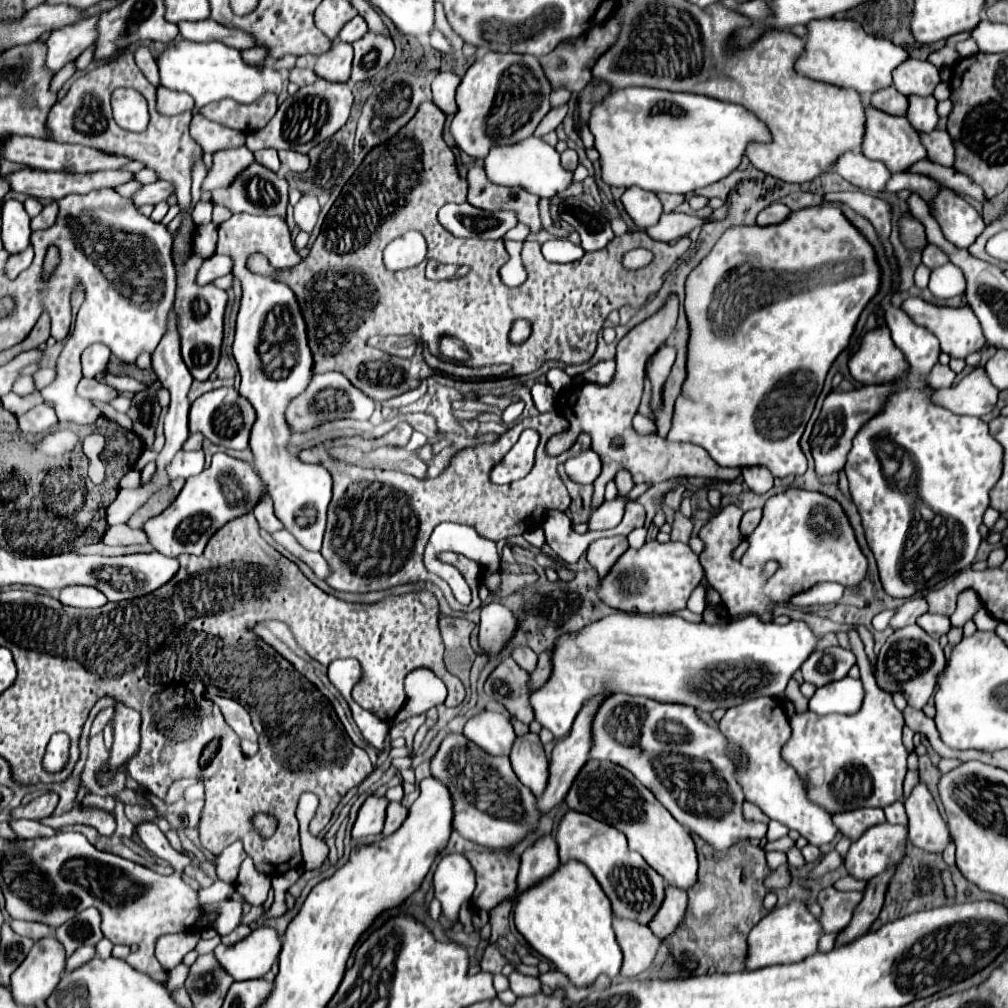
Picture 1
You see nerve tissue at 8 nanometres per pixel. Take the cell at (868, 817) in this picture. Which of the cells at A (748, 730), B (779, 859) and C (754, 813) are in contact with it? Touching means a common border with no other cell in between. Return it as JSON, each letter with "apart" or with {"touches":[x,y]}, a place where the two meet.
{"A":{"touches":[835,825]},"B":"apart","C":"apart"}

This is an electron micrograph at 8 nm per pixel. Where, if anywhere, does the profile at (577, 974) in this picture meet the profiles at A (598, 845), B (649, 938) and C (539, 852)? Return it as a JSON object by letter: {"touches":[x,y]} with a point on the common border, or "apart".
{"A":{"touches":[595,880]},"B":{"touches":[617,944]},"C":{"touches":[541,880]}}

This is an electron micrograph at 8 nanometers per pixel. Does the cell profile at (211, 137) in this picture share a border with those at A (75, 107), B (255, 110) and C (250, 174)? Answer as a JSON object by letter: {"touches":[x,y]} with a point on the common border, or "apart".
{"A":{"touches":[191,135]},"B":{"touches":[221,124]},"C":"apart"}

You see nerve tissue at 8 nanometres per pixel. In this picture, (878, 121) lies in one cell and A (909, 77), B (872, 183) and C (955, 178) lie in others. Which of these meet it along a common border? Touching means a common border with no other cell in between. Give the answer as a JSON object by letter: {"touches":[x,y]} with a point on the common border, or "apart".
{"A":"apart","B":{"touches":[877,160]},"C":{"touches":[916,162]}}

